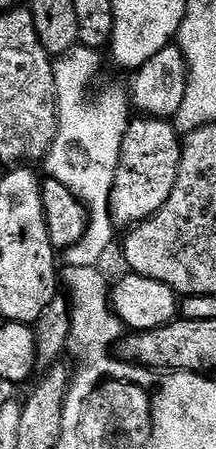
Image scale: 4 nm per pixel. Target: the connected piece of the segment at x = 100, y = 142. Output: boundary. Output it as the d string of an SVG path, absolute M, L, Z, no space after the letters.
M76 45L66 54L53 61L52 73L54 74L56 105L59 108L59 132L55 136L51 150L44 159L47 177L62 183L71 193L84 204L88 211L88 224L86 234L81 242L65 249L64 260L66 266L97 267L104 254L112 244L116 234L115 224L109 212L110 190L113 189L114 176L117 173L118 158L121 157L121 140L125 136L129 122L132 119L130 96L127 89L120 86L110 86L98 96L90 98L92 82L97 78L102 68L103 53L97 49Z

